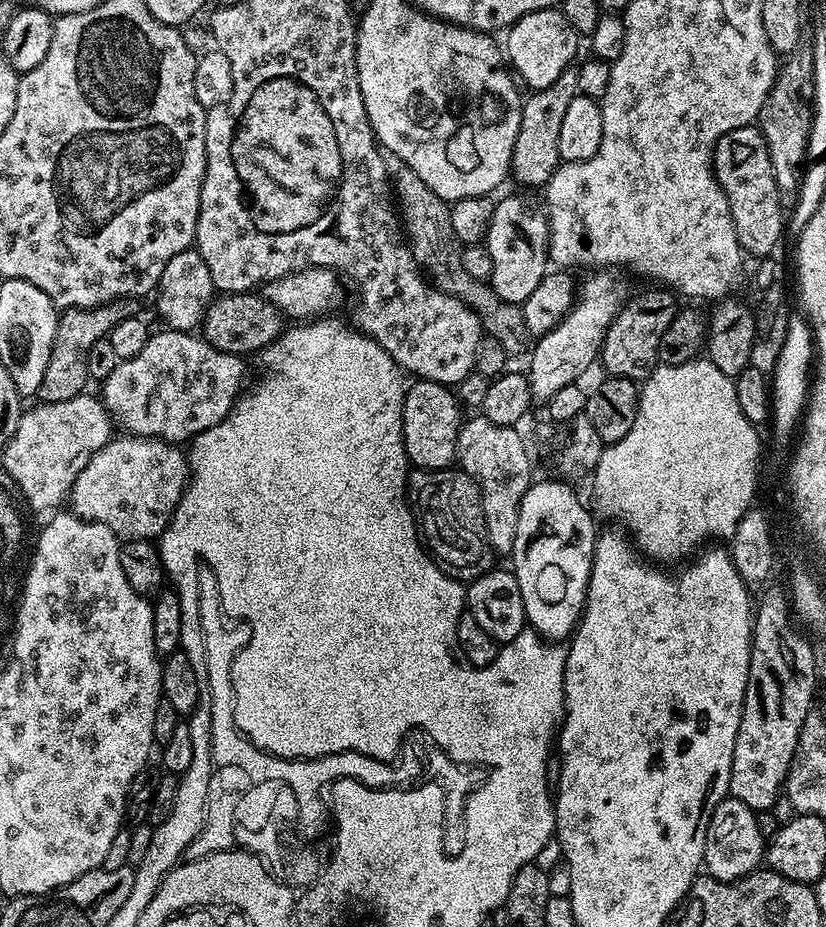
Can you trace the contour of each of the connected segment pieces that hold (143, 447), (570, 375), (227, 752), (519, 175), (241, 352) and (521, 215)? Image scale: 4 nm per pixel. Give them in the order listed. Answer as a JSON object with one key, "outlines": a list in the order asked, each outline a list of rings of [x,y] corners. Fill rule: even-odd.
{"outlines":[[[[120,434],[102,446],[102,450],[90,458],[82,474],[78,474],[70,493],[70,511],[84,520],[110,526],[111,531],[142,528],[142,516],[148,516],[148,508],[154,512],[148,522],[154,524],[158,498],[172,498],[174,490],[178,497],[174,500],[180,500],[189,479],[188,457],[183,447],[156,440],[153,436]]],[[[596,270],[588,276],[578,288],[578,299],[563,318],[553,326],[545,336],[539,337],[531,345],[532,361],[526,367],[528,385],[533,401],[547,402],[562,390],[562,386],[577,383],[580,375],[593,363],[597,363],[600,348],[604,344],[604,335],[614,318],[624,309],[629,299],[628,284],[619,280],[612,270]]],[[[226,702],[224,706],[218,706],[218,724],[216,724],[216,714],[214,714],[214,734],[208,735],[208,746],[211,754],[218,754],[218,756],[212,756],[212,760],[224,760],[236,764],[236,768],[244,768],[248,776],[255,776],[258,780],[284,777],[285,780],[291,780],[290,786],[306,800],[312,797],[312,791],[315,791],[316,785],[322,784],[329,777],[340,776],[340,773],[359,773],[360,780],[376,786],[381,783],[380,776],[388,772],[389,765],[383,759],[380,759],[381,761],[379,758],[361,759],[360,756],[343,756],[341,752],[319,756],[316,760],[283,760],[280,756],[271,756],[270,753],[251,744],[247,736],[240,732],[239,727],[234,725],[233,711],[234,702]],[[216,728],[218,728],[218,734],[216,734]]],[[[570,66],[561,76],[554,78],[550,86],[537,88],[523,101],[520,110],[520,133],[514,142],[514,154],[510,169],[511,179],[528,188],[539,189],[547,185],[562,161],[558,150],[558,134],[562,134],[562,117],[570,102],[578,95],[578,71]]],[[[251,291],[217,295],[204,311],[202,339],[218,350],[241,358],[247,357],[247,352],[259,353],[260,349],[277,340],[280,333],[285,331],[286,317],[263,295],[256,295],[260,294]]],[[[508,196],[495,201],[496,209],[490,218],[486,247],[490,254],[492,269],[487,283],[494,290],[500,304],[523,305],[538,282],[549,271],[548,213],[539,208],[528,196]]]]}

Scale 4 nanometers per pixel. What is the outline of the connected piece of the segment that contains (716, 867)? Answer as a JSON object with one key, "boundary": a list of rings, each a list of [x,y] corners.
{"boundary":[[[726,798],[712,812],[704,843],[703,871],[715,880],[730,882],[749,876],[761,867],[766,856],[766,841],[758,830],[756,813],[746,802]]]}

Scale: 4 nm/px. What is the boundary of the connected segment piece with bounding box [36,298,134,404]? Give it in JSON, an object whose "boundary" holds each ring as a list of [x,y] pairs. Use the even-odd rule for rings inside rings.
{"boundary":[[[125,298],[113,300],[110,304],[99,304],[96,308],[65,308],[57,315],[54,342],[50,350],[50,362],[46,366],[46,374],[42,374],[42,386],[38,386],[36,396],[45,404],[62,402],[66,398],[74,398],[89,387],[90,381],[86,370],[86,358],[90,355],[90,346],[94,342],[105,339],[118,322],[133,315],[133,301]]]}

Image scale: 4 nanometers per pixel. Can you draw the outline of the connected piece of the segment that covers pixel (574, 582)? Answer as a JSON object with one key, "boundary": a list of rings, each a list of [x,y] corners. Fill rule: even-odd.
{"boundary":[[[560,478],[537,479],[526,490],[518,514],[518,534],[514,534],[514,546],[510,553],[511,571],[516,574],[518,590],[522,590],[524,615],[531,631],[545,638],[564,642],[575,632],[584,610],[588,594],[588,579],[592,573],[592,556],[596,553],[598,527],[592,521],[593,513],[576,497],[571,483]]]}

